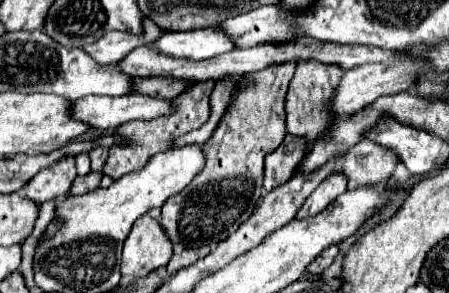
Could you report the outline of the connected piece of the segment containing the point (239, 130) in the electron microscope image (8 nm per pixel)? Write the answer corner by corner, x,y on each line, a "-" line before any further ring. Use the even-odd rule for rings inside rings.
284,63
284,67
272,67
272,71
248,75
248,79
256,79
256,83
244,87
244,91
230,101
230,109
222,117
218,129
202,145
206,157
204,169
178,195
162,205
160,223
172,243
182,247
216,245
254,213
262,189
264,157
272,153
286,135
284,101
294,67
294,63

